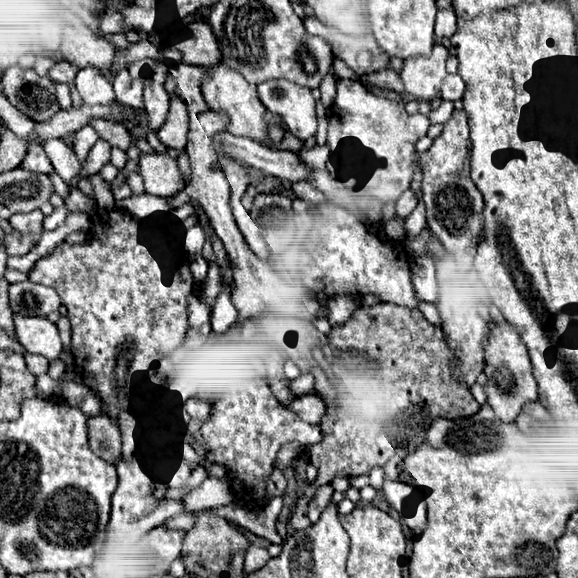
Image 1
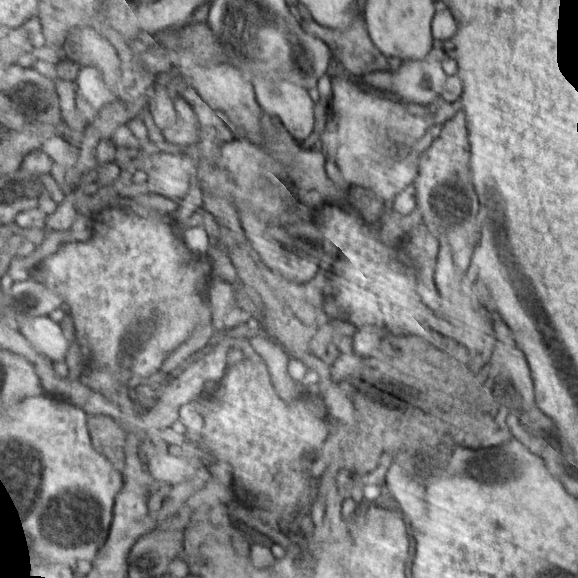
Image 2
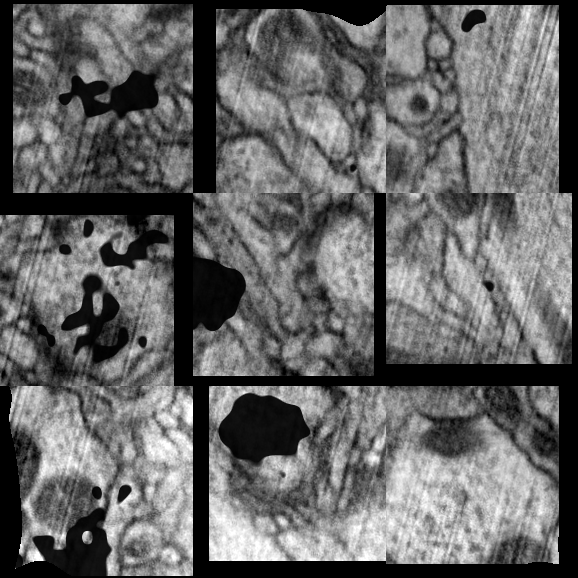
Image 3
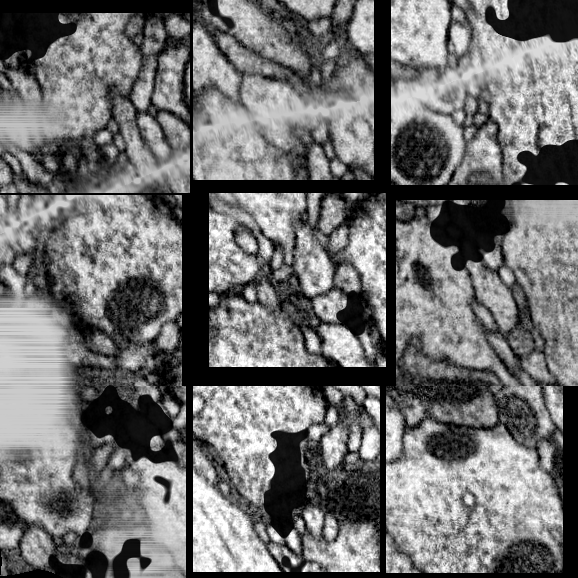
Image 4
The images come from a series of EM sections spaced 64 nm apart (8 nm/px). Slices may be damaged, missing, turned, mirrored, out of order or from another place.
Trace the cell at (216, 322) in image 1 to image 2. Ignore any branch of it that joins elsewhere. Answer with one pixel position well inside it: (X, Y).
(235, 317)

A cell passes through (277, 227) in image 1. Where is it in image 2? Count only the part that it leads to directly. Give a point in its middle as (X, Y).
(303, 242)

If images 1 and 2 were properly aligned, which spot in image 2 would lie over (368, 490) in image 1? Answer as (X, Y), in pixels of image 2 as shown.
(372, 489)

